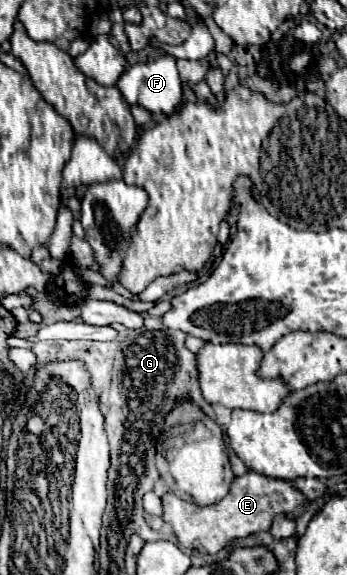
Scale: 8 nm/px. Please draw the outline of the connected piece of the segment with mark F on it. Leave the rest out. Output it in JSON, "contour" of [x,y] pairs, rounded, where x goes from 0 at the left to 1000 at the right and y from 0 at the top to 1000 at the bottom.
{"contour":[[[461,96],[444,106],[427,110],[398,110],[380,113],[375,120],[363,120],[346,137],[334,141],[340,158],[352,162],[352,172],[380,186],[380,183],[403,183],[438,197],[496,197],[524,169],[524,141],[507,120],[507,99],[496,96]]]}

